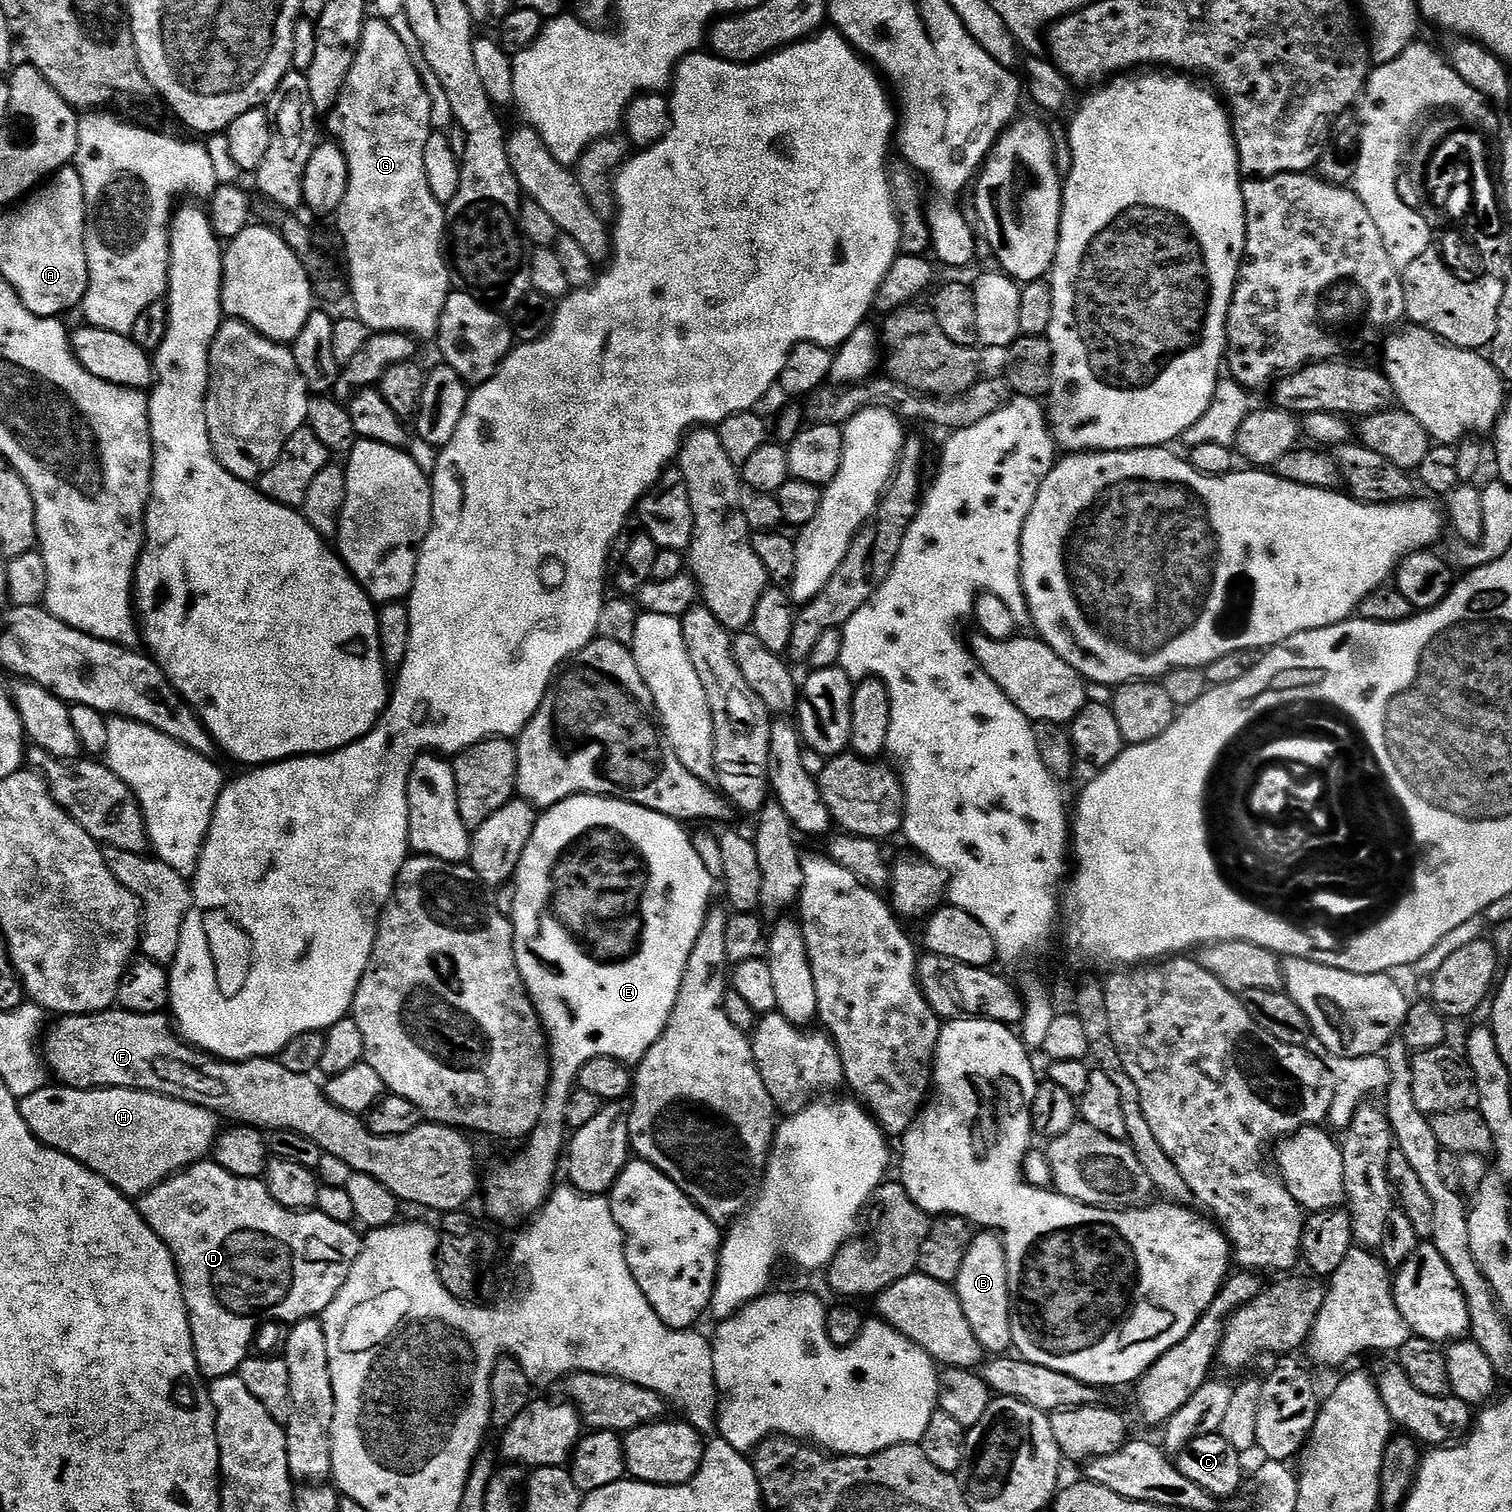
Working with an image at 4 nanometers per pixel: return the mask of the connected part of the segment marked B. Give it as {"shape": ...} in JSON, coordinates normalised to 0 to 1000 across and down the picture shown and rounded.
{"shape":[[[648,813],[644,817],[642,827],[639,827],[639,833],[636,835],[636,840],[634,840],[631,851],[636,866],[639,869],[639,874],[642,874],[642,880],[644,880],[644,885],[647,885],[651,895],[666,895],[670,891],[668,874],[669,862],[667,858],[664,823],[659,815]]]}

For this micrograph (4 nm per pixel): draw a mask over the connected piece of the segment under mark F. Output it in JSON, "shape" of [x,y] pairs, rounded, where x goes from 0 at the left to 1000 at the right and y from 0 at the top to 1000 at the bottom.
{"shape":[[[72,668],[71,669],[61,669],[59,672],[40,672],[39,674],[38,674],[38,677],[31,681],[30,685],[28,686],[28,688],[28,698],[29,699],[30,704],[34,710],[35,712],[37,712],[40,718],[44,720],[91,720],[91,721],[94,721],[95,722],[104,722],[104,724],[107,724],[108,725],[112,725],[112,726],[118,726],[120,729],[126,729],[128,731],[134,731],[136,734],[139,734],[140,735],[143,736],[144,739],[149,739],[148,738],[151,738],[152,740],[153,740],[153,742],[155,742],[157,744],[159,745],[163,745],[165,746],[171,746],[173,747],[177,747],[178,749],[181,749],[194,749],[194,750],[200,750],[202,753],[205,753],[205,755],[208,755],[211,759],[214,761],[214,763],[216,764],[220,764],[221,766],[225,766],[226,769],[229,770],[231,772],[232,772],[233,775],[239,775],[239,776],[245,776],[245,779],[250,779],[250,782],[253,782],[253,784],[255,784],[255,787],[258,787],[258,790],[261,790],[263,792],[263,794],[267,795],[268,797],[270,796],[276,796],[278,799],[286,799],[287,801],[291,802],[290,803],[296,803],[297,802],[304,802],[305,800],[306,800],[308,798],[307,796],[310,796],[312,794],[312,790],[315,790],[316,788],[316,784],[318,782],[319,780],[319,775],[317,778],[317,775],[316,773],[315,773],[315,759],[313,757],[312,757],[310,752],[308,751],[306,748],[304,746],[296,746],[294,743],[287,743],[285,742],[279,742],[278,743],[274,747],[271,747],[271,750],[261,750],[260,751],[251,751],[250,750],[247,750],[245,749],[245,747],[243,747],[243,743],[239,739],[235,738],[234,737],[231,737],[229,734],[226,734],[224,731],[221,731],[221,729],[218,729],[214,724],[214,719],[210,716],[208,717],[208,714],[207,714],[206,712],[200,712],[200,710],[194,710],[192,708],[189,708],[189,705],[187,705],[185,702],[185,700],[183,700],[173,700],[171,701],[157,701],[157,702],[152,702],[152,701],[145,701],[144,698],[140,698],[138,696],[133,696],[132,694],[127,692],[126,690],[124,690],[124,688],[121,687],[118,683],[116,682],[114,675],[112,674],[110,671],[106,671],[105,669],[103,669],[102,671],[89,671],[88,669],[83,669],[81,668]]]}

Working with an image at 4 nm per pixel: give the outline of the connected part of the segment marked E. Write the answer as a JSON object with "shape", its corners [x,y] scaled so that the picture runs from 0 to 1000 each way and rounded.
{"shape":[[[378,526],[369,530],[366,534],[360,534],[356,538],[353,552],[351,557],[348,557],[345,570],[343,570],[343,575],[340,580],[341,585],[340,602],[337,608],[340,618],[340,631],[344,646],[348,652],[349,659],[352,661],[354,670],[357,672],[357,675],[360,677],[360,684],[362,687],[365,712],[362,716],[361,729],[358,731],[358,739],[356,739],[356,745],[353,745],[351,751],[349,752],[347,757],[349,757],[339,767],[329,771],[323,778],[322,776],[319,783],[319,791],[320,788],[323,803],[333,810],[343,810],[354,804],[362,794],[362,790],[365,789],[368,782],[368,772],[370,771],[370,764],[373,762],[373,753],[377,751],[377,747],[374,745],[374,729],[377,729],[377,724],[380,721],[385,705],[396,698],[405,698],[412,702],[417,702],[417,701],[423,702],[430,694],[430,692],[435,689],[438,681],[442,677],[443,671],[446,668],[446,663],[448,660],[448,655],[451,652],[451,644],[454,642],[456,628],[459,628],[459,623],[462,623],[462,618],[464,618],[464,610],[472,597],[471,579],[468,574],[469,572],[460,562],[456,549],[454,550],[452,548],[454,547],[450,543],[444,542],[442,540],[418,532],[416,529],[406,529],[404,526]]]}

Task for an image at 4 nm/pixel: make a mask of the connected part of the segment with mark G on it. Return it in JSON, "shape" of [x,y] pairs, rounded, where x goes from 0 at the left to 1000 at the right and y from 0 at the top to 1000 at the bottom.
{"shape":[[[246,12],[243,14],[239,20],[239,25],[238,26],[238,30],[235,34],[235,38],[234,38],[234,42],[231,44],[231,48],[229,49],[229,53],[226,57],[224,65],[222,65],[222,69],[220,70],[220,73],[216,75],[216,79],[217,79],[217,85],[220,87],[219,92],[222,95],[225,96],[225,99],[227,99],[229,103],[229,110],[230,110],[230,125],[229,126],[229,131],[226,134],[224,141],[224,145],[225,145],[225,159],[228,161],[228,167],[230,169],[230,183],[229,182],[229,188],[231,191],[231,198],[233,196],[233,201],[235,204],[234,204],[234,208],[236,212],[239,212],[239,214],[243,216],[244,220],[248,221],[249,220],[268,220],[269,222],[274,224],[276,226],[280,226],[280,225],[289,224],[291,218],[291,211],[294,207],[294,203],[296,199],[296,194],[298,192],[298,178],[296,176],[296,173],[295,171],[295,138],[294,136],[290,134],[290,131],[287,131],[287,128],[284,128],[284,123],[282,120],[282,109],[279,107],[279,99],[282,97],[282,94],[286,90],[287,87],[287,83],[286,81],[286,68],[284,67],[283,60],[280,58],[280,51],[279,50],[278,46],[277,45],[276,40],[271,38],[271,36],[269,33],[269,30],[266,30],[266,25],[263,25],[263,22],[261,22],[259,15],[255,13],[252,13],[251,12]]]}

